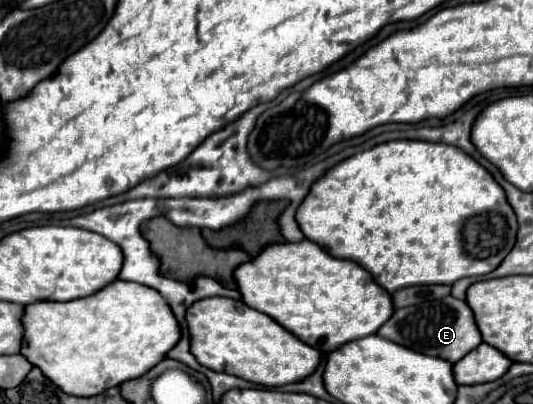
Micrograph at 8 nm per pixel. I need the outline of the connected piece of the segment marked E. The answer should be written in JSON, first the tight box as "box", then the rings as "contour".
{"box":[377,296,481,364],"contour":[[[445,296],[439,300],[421,302],[407,308],[397,308],[393,316],[377,330],[377,334],[385,340],[391,340],[395,344],[407,346],[415,352],[443,358],[451,364],[461,360],[467,352],[477,348],[481,344],[479,330],[475,326],[475,318],[467,302],[457,300],[453,296]]]}

